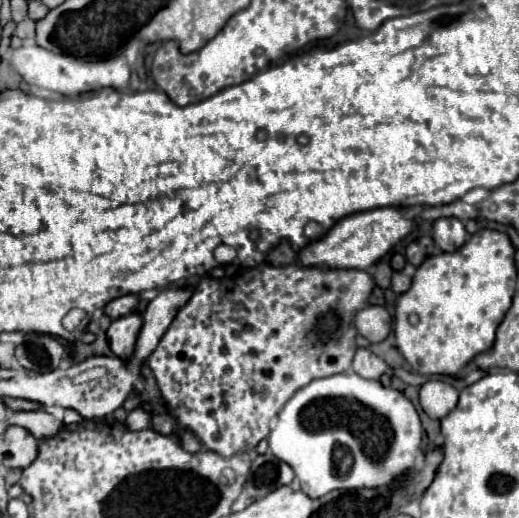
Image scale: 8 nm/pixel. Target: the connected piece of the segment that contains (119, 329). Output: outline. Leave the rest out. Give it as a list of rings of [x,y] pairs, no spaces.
[[[133,311],[125,317],[119,317],[111,323],[111,327],[107,329],[107,341],[109,341],[111,351],[117,357],[129,359],[133,355],[135,341],[137,341],[137,335],[141,331],[141,325],[143,325],[143,317],[137,311]]]

